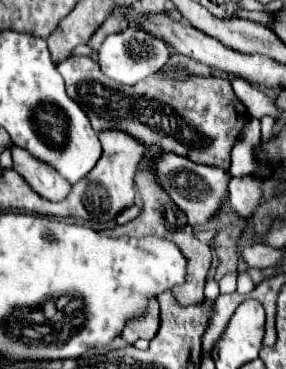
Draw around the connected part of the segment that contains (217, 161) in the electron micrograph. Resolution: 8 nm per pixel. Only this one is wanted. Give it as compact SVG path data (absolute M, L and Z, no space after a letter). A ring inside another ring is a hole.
M69 57L57 65L65 79L67 93L83 107L97 133L117 129L145 147L161 147L183 155L195 163L229 169L229 153L237 133L245 127L249 113L235 97L227 79L187 75L185 79L171 79L157 71L135 85L123 85L109 79L99 63L91 57Z

